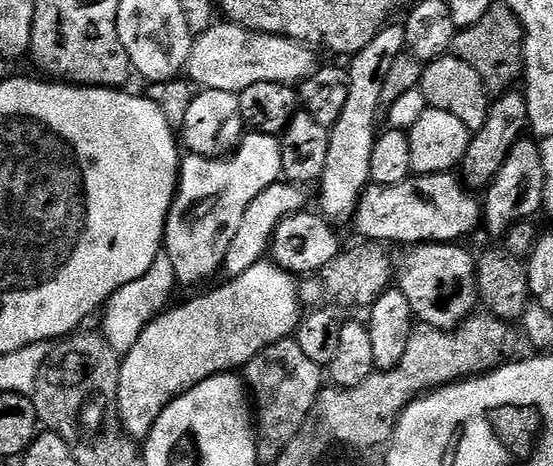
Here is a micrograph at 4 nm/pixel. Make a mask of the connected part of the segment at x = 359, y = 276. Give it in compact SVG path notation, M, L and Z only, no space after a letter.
M359 242L352 249L341 251L334 262L326 262L322 270L309 275L308 281L300 284L300 299L303 305L316 310L321 306L340 308L364 308L371 309L372 304L388 291L394 284L394 263L389 245L384 242Z

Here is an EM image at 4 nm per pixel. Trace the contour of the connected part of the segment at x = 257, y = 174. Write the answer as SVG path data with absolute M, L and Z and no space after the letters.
M249 131L240 137L240 145L227 156L211 160L205 156L185 155L180 161L180 182L176 186L176 197L172 199L172 208L168 212L168 221L164 227L163 251L167 252L170 263L174 266L174 274L181 285L200 284L219 273L224 266L224 259L234 242L234 234L238 234L238 226L242 226L242 214L246 214L246 206L262 194L271 184L277 183L282 176L282 150L280 141L275 136L267 136L261 132Z

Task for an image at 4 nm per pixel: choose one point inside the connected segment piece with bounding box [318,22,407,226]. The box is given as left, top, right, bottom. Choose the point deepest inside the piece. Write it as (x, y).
(347, 174)

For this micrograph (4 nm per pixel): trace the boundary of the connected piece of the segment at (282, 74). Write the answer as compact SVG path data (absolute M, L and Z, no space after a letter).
M216 22L193 39L186 76L201 89L226 90L237 94L246 90L246 86L254 86L254 82L296 86L316 71L318 61L315 55L317 53L309 45L299 44L285 36L251 32L237 24Z

